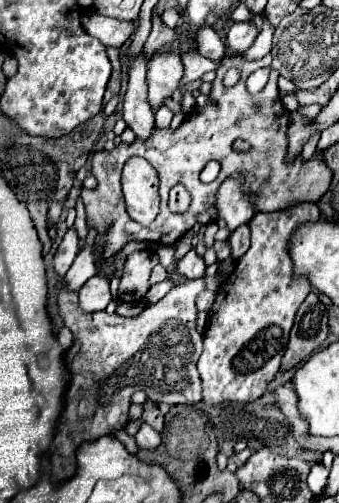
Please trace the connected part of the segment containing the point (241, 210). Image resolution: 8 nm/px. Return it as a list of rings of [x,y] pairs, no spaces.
[[[234,175],[222,183],[216,199],[218,217],[222,217],[228,225],[228,231],[234,233],[240,225],[250,223],[254,217],[254,209],[250,207],[250,201],[242,193],[242,177]]]

